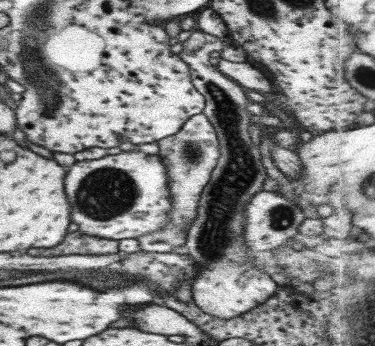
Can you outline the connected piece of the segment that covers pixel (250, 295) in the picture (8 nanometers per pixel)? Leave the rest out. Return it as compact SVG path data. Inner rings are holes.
M191 29L191 34L185 41L181 42L181 46L182 50L177 56L189 66L191 83L203 96L202 114L213 126L219 148L219 157L213 171L210 173L209 181L199 193L196 216L187 228L183 245L186 254L198 265L196 274L192 277L190 283L192 300L197 304L197 308L206 314L219 319L231 319L259 306L277 289L275 282L269 278L268 272L261 267L250 264L250 261L254 258L244 242L245 208L251 197L262 191L261 185L265 181L266 171L261 161L260 151L253 146L247 132L247 126L250 124L250 114L245 108L248 100L246 90L231 78L223 75L215 67L213 61L214 55L226 47L226 45L223 45L223 39L217 39L213 35Z

